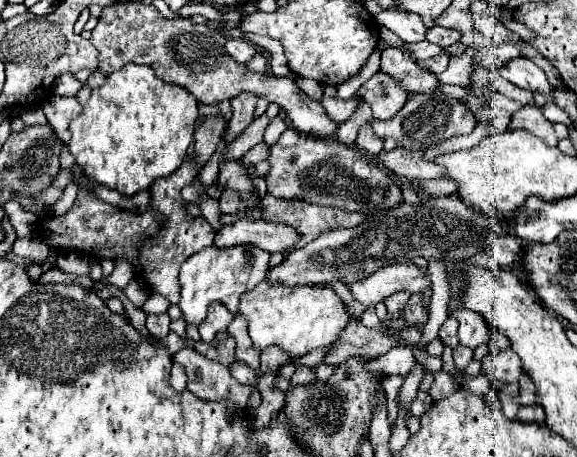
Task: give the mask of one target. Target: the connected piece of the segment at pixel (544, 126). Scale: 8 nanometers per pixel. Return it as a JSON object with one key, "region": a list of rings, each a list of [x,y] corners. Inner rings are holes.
{"region":[[[526,105],[526,107],[518,109],[518,111],[512,115],[510,129],[530,131],[530,133],[534,133],[536,137],[548,141],[552,147],[556,147],[556,143],[558,143],[554,131],[552,131],[550,121],[540,113],[538,107],[528,107],[528,105]]]}

